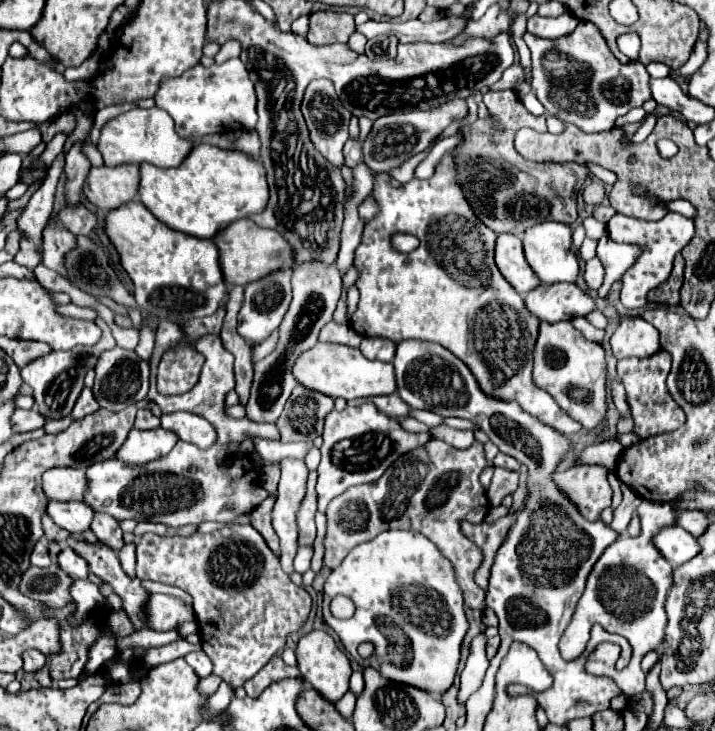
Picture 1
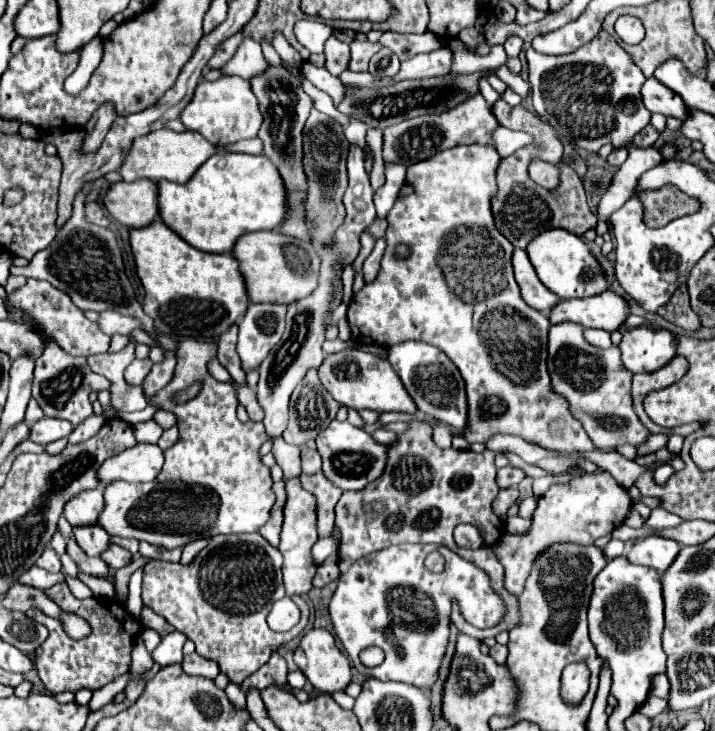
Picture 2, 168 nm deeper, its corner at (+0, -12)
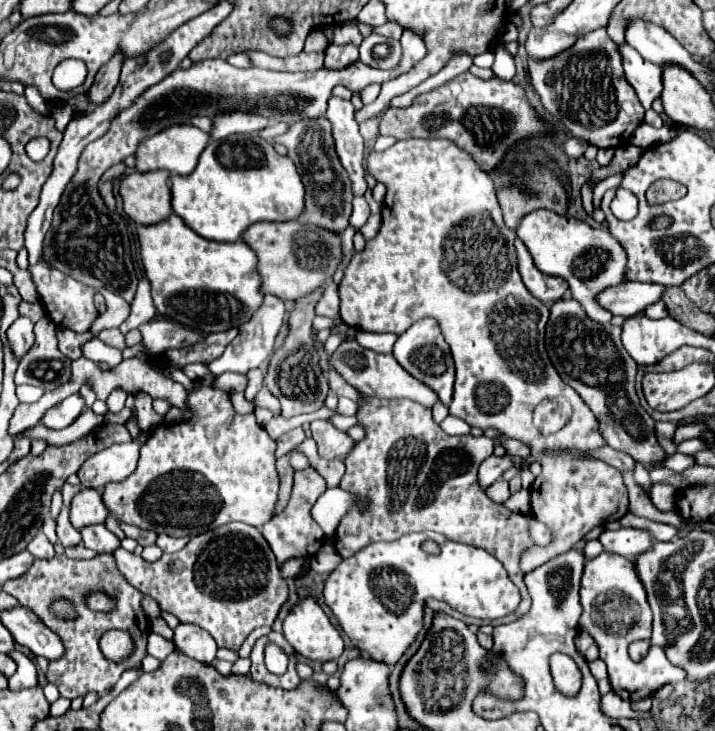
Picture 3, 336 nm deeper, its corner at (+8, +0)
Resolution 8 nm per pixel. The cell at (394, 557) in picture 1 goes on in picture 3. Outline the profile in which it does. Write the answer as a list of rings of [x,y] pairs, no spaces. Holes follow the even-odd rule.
[[[416,532],[406,534],[394,542],[368,544],[366,548],[358,550],[358,554],[344,558],[338,564],[338,568],[328,576],[324,586],[324,600],[334,612],[340,628],[352,640],[352,646],[358,648],[362,654],[370,656],[372,660],[382,660],[388,666],[398,664],[398,660],[414,644],[420,630],[424,628],[424,606],[428,598],[444,600],[462,614],[480,620],[502,618],[510,614],[520,602],[518,588],[510,582],[504,566],[492,554],[476,546],[446,540],[446,536],[436,532]],[[428,538],[438,540],[440,544],[438,556],[430,556],[420,548],[420,544]]]

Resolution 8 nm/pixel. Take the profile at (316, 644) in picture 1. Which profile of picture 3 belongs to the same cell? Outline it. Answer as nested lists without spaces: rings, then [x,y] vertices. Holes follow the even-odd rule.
[[[312,598],[300,600],[286,616],[284,636],[298,654],[314,662],[338,660],[344,650],[340,632]]]

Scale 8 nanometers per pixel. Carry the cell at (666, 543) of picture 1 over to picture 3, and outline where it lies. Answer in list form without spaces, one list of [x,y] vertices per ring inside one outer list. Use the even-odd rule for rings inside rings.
[[[620,528],[620,530],[604,530],[600,534],[600,542],[604,550],[632,558],[648,552],[652,548],[652,536],[648,530],[638,528]]]

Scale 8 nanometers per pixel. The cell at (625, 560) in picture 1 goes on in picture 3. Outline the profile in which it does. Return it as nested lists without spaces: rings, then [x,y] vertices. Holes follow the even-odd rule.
[[[602,552],[600,556],[588,560],[582,574],[580,604],[580,630],[586,630],[596,640],[600,658],[608,666],[612,690],[622,700],[642,700],[646,696],[652,696],[652,692],[656,692],[664,684],[680,682],[686,678],[686,672],[682,668],[668,662],[660,646],[650,646],[648,654],[640,662],[634,662],[628,654],[632,642],[650,640],[652,636],[652,612],[646,600],[646,590],[642,590],[642,580],[638,580],[634,560],[612,552]]]

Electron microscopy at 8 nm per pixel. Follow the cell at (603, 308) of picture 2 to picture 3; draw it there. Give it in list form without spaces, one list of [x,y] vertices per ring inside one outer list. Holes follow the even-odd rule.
[[[622,282],[614,288],[606,288],[606,292],[598,294],[598,304],[614,316],[634,316],[644,312],[646,306],[660,300],[664,286],[660,284],[642,284],[642,282]]]

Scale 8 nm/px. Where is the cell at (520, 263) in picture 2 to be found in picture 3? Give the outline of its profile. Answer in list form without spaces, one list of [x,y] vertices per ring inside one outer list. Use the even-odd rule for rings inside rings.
[[[516,238],[516,252],[518,252],[518,270],[522,276],[522,282],[534,298],[538,298],[544,304],[552,304],[568,292],[566,280],[560,280],[556,276],[546,276],[534,266],[528,248],[518,238]]]

